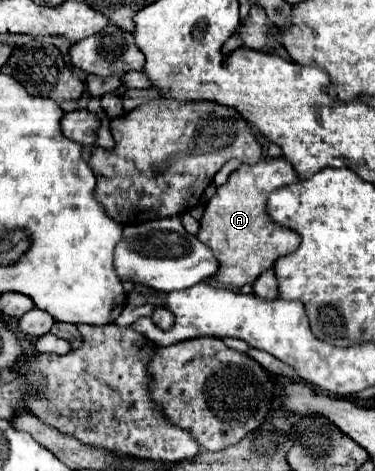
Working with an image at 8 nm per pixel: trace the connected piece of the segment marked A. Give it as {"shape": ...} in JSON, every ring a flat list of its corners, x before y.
{"shape":[[285,158,277,160,261,160,257,164,243,164,237,168,229,180,217,188,215,196,205,206,205,212,199,220,201,228,197,232,197,238,211,248,215,254,219,268,215,272,215,280,223,286,241,288,245,284,253,284,257,276,269,268,273,268,275,260,291,254,299,248,301,238,295,232,289,232,287,228,277,226,271,222,265,210,267,196,287,184,297,182,295,170,287,164]]}

